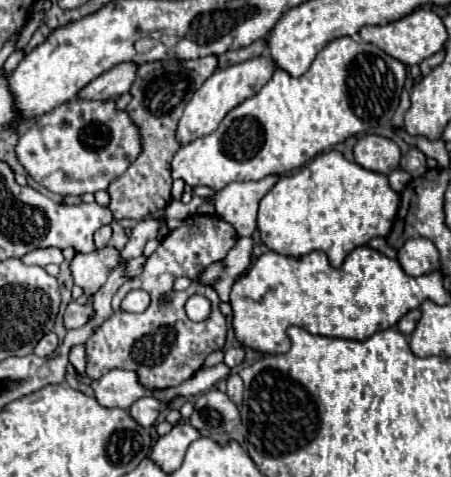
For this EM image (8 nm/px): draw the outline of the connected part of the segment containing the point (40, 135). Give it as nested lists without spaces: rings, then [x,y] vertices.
[[[68,101],[56,107],[42,117],[36,117],[28,129],[20,135],[16,145],[16,155],[20,163],[26,167],[28,175],[36,179],[46,189],[60,193],[60,195],[82,195],[82,193],[96,193],[106,189],[112,179],[120,177],[128,165],[140,153],[140,133],[130,121],[124,111],[116,111],[114,103],[102,101]]]

